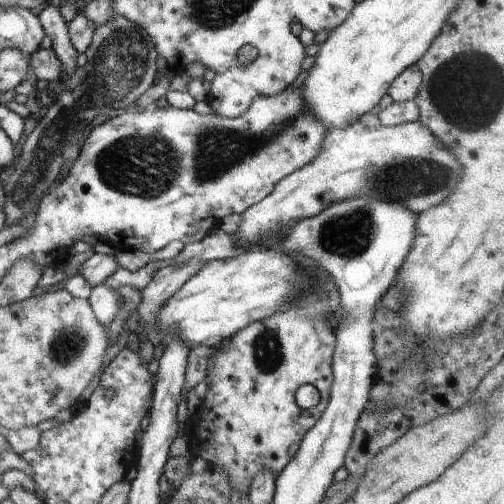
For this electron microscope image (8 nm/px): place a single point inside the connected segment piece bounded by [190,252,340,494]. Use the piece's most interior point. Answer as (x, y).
(251, 423)

